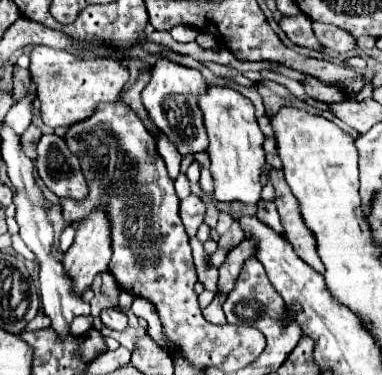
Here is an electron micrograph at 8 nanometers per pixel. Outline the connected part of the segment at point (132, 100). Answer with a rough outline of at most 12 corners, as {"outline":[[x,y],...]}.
{"outline":[[148,72],[122,94],[122,102],[146,124],[154,138],[158,128],[144,110],[140,94],[148,84]]}

